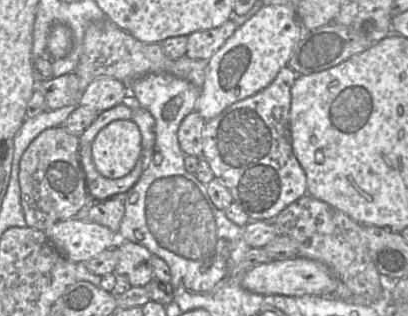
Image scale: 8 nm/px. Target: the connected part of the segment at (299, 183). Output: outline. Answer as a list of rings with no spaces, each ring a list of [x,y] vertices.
[[[288,66],[283,67],[268,87],[253,96],[247,97],[227,107],[218,116],[206,121],[203,128],[202,158],[204,158],[208,162],[209,167],[212,170],[216,179],[218,179],[229,190],[233,197],[233,201],[236,202],[247,213],[247,215],[250,217],[250,221],[262,221],[273,219],[288,205],[307,194],[306,175],[297,158],[295,157],[291,145],[291,88],[297,77],[298,75],[291,68],[289,68]]]

